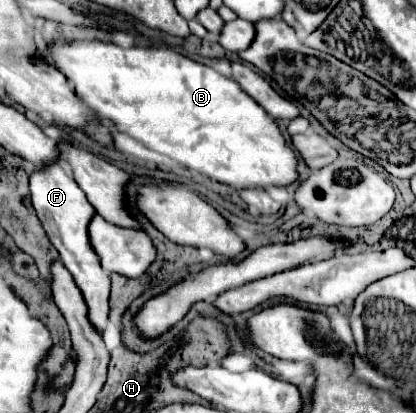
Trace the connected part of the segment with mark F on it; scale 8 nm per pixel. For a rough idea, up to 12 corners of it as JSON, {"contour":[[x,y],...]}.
{"contour":[[59,161],[29,177],[53,247],[103,333],[111,279],[89,245],[95,209]]}

